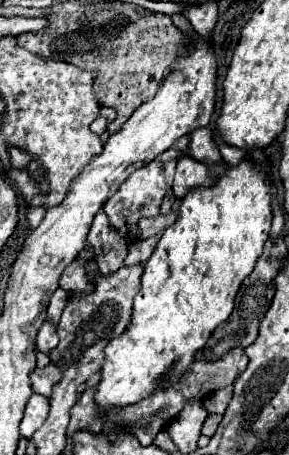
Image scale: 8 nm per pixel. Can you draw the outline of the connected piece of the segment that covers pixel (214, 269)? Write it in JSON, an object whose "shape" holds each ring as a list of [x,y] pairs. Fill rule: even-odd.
{"shape":[[[251,160],[229,168],[223,176],[217,176],[215,172],[217,168],[209,168],[209,174],[217,180],[215,186],[195,188],[181,200],[179,220],[163,232],[151,258],[143,264],[141,290],[137,292],[133,302],[131,322],[121,336],[113,338],[105,346],[101,380],[95,390],[95,402],[101,416],[107,416],[111,408],[131,406],[139,400],[145,400],[147,396],[151,396],[151,392],[155,392],[155,386],[173,370],[181,374],[191,370],[195,354],[211,338],[211,332],[231,316],[235,308],[235,294],[245,276],[251,274],[257,256],[263,252],[263,244],[273,220],[267,172]]]}

